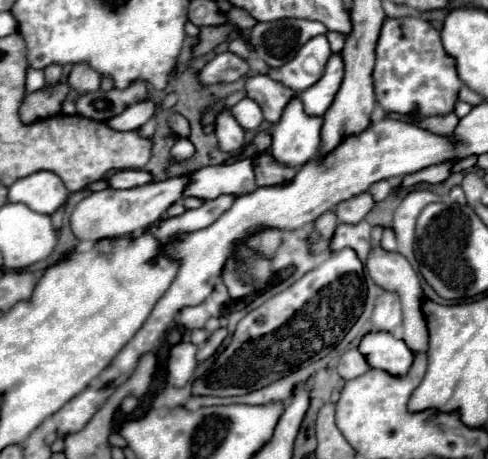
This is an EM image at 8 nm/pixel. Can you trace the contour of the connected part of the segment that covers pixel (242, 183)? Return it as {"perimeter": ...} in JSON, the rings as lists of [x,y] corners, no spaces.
{"perimeter":[[[245,158],[229,166],[205,166],[193,170],[193,180],[189,180],[189,188],[185,188],[183,198],[195,196],[201,200],[213,200],[221,194],[243,196],[255,192],[257,188],[253,162],[251,158]]]}

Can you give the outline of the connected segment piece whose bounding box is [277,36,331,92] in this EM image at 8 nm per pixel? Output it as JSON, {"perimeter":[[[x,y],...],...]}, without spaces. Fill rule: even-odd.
{"perimeter":[[[315,36],[301,46],[301,52],[289,64],[279,68],[279,82],[289,86],[295,92],[303,92],[313,86],[325,72],[325,64],[331,56],[331,48],[325,36]]]}

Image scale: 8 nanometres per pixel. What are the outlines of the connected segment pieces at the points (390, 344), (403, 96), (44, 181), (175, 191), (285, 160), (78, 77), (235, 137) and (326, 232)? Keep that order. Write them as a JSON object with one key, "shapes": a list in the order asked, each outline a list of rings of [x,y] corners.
{"shapes":[[[[367,332],[361,338],[359,352],[369,360],[369,366],[381,368],[393,376],[403,376],[413,362],[413,352],[403,340],[393,338],[389,332]]],[[[413,16],[385,18],[375,52],[373,84],[381,110],[415,116],[449,114],[453,110],[461,80],[455,70],[455,60],[443,50],[439,32],[429,22]]],[[[35,172],[9,188],[9,202],[23,202],[41,214],[53,214],[69,198],[69,190],[55,172]]],[[[175,176],[163,182],[145,184],[145,188],[129,188],[129,190],[107,188],[101,192],[91,192],[87,198],[83,198],[75,206],[71,214],[71,228],[81,242],[91,242],[91,244],[101,238],[127,236],[127,234],[145,230],[147,226],[155,224],[173,202],[181,198],[185,184],[187,184],[185,176]]],[[[299,96],[289,100],[281,120],[273,126],[271,154],[277,162],[287,166],[301,166],[317,156],[319,132],[323,118],[309,116],[303,110]]],[[[75,64],[69,74],[69,84],[77,92],[93,92],[99,88],[99,82],[101,82],[101,74],[93,72],[89,64]]],[[[223,110],[217,114],[215,118],[215,134],[219,140],[221,150],[227,152],[237,152],[243,148],[243,128],[239,126],[239,122],[235,120],[235,116],[231,114],[231,110]]],[[[327,212],[327,214],[323,214],[323,216],[319,216],[317,220],[315,220],[315,224],[317,224],[317,232],[321,234],[319,236],[319,242],[317,244],[313,244],[313,250],[327,250],[327,246],[329,246],[329,238],[331,238],[331,234],[335,232],[335,228],[337,228],[337,216],[335,214],[331,214],[331,212]]]]}

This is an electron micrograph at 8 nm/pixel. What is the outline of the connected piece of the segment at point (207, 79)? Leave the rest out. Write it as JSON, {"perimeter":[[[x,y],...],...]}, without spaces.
{"perimeter":[[[223,52],[217,54],[201,72],[199,80],[203,84],[217,84],[217,82],[233,82],[249,72],[247,60],[233,52]]]}

